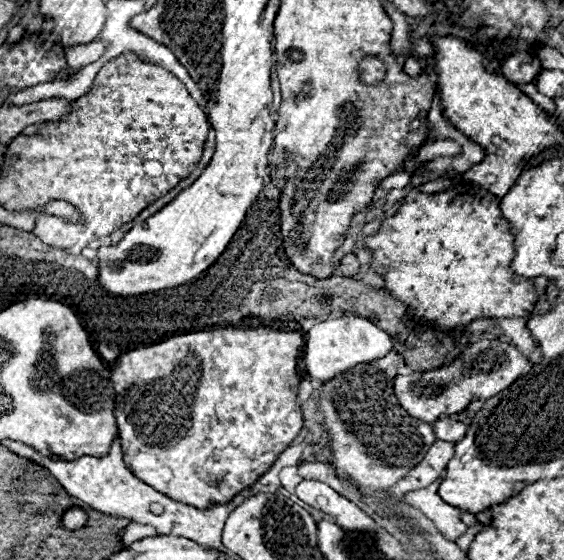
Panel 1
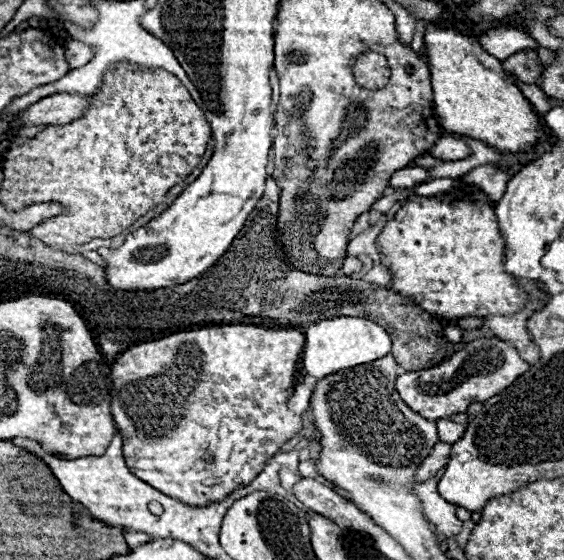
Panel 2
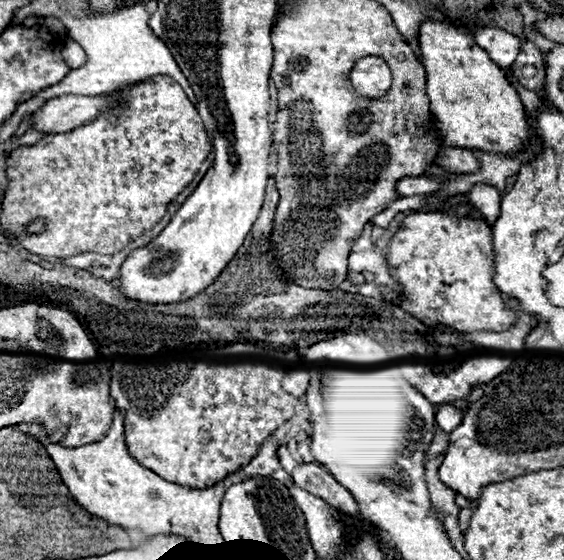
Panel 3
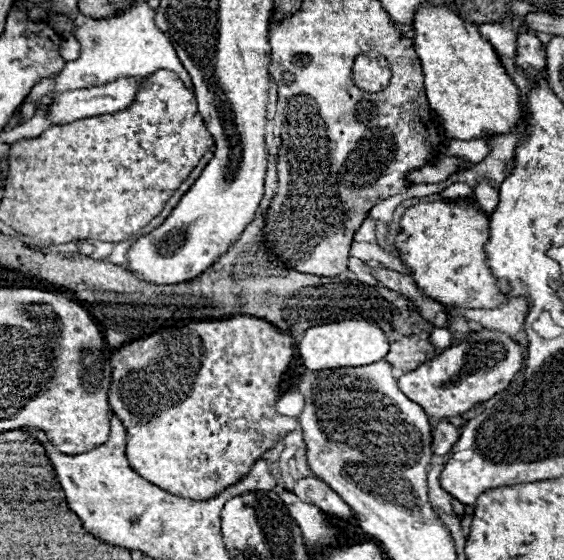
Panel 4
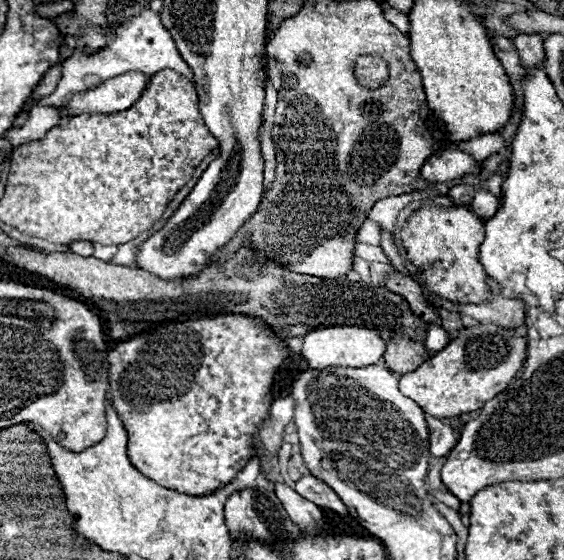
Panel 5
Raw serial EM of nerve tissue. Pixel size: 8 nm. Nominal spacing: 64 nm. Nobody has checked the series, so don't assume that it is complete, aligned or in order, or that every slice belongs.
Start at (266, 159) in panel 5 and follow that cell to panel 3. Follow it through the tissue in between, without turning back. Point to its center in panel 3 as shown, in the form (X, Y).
(243, 302)

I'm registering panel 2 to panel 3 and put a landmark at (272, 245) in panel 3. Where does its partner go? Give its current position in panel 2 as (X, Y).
(272, 232)

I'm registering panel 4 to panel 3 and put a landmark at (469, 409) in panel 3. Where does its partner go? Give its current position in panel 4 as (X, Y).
(469, 424)

